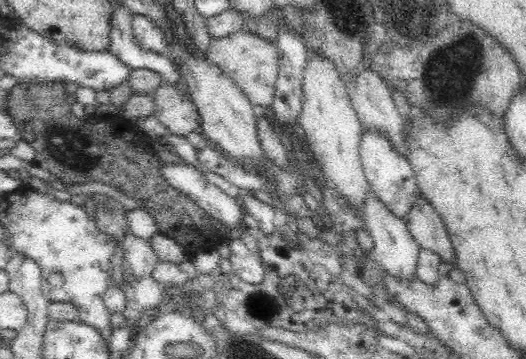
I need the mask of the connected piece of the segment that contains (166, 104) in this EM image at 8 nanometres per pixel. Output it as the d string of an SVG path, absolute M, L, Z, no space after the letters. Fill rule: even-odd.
M161 84L153 91L155 116L167 127L169 134L186 137L192 131L200 129L200 118L189 94L182 87L173 84Z

